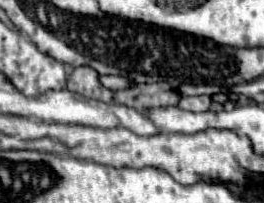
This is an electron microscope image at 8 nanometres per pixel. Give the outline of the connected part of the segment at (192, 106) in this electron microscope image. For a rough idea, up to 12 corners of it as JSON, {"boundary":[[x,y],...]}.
{"boundary":[[211,96],[181,98],[179,108],[205,112]]}

